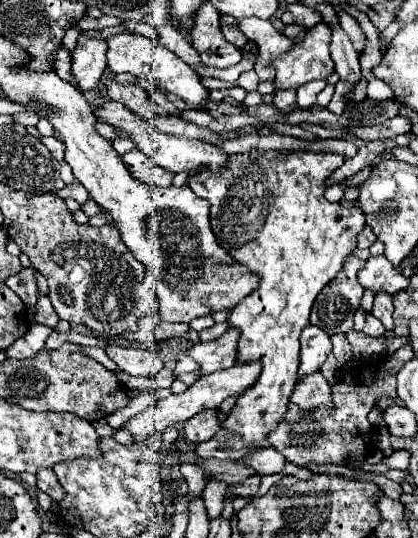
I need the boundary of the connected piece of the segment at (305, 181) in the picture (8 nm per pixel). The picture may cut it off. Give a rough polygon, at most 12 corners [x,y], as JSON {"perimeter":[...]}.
{"perimeter":[[250,149],[190,175],[260,285],[228,313],[258,381],[222,429],[266,447],[316,295],[366,226],[344,155]]}

